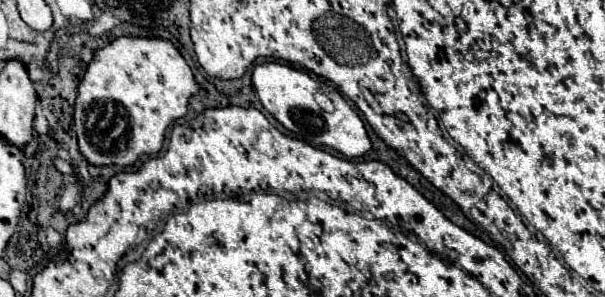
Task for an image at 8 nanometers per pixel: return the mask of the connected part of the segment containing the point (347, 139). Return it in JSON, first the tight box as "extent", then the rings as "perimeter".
{"extent":[251,62,371,158],"perimeter":[[[265,62],[253,68],[251,82],[263,108],[295,138],[305,140],[311,146],[329,146],[345,158],[359,158],[369,152],[371,142],[365,124],[357,116],[357,112],[343,100],[339,92],[325,92],[335,106],[333,112],[327,114],[315,100],[315,94],[321,90],[321,82],[317,78],[311,78],[307,72],[281,62]]]}

